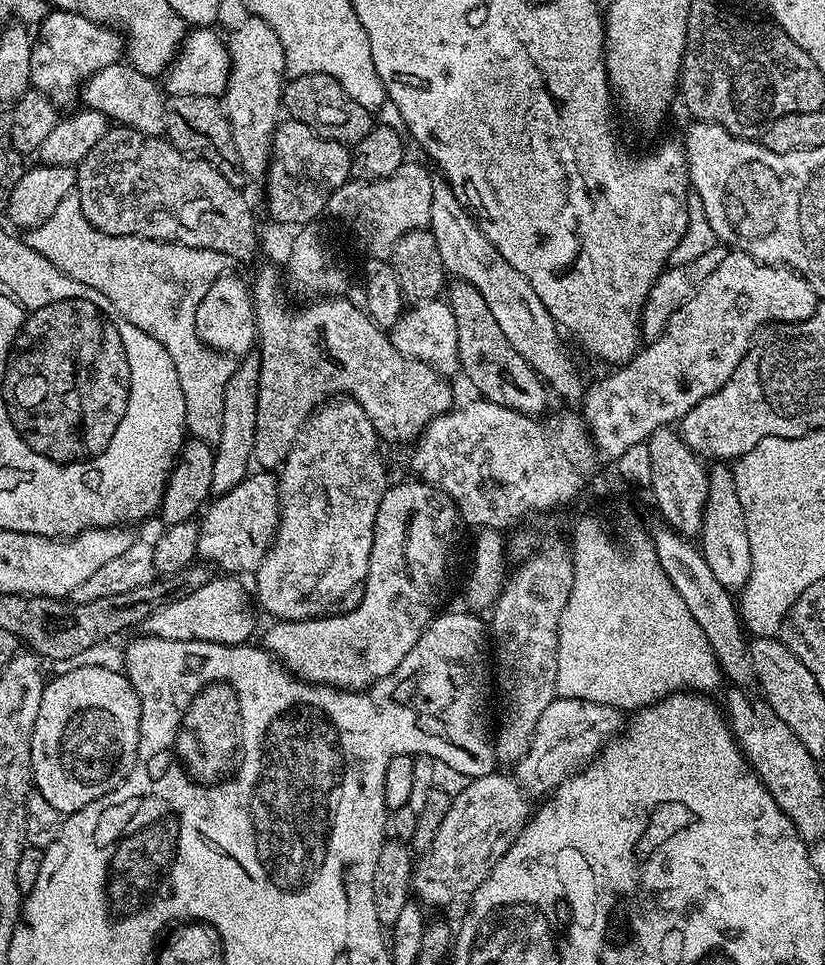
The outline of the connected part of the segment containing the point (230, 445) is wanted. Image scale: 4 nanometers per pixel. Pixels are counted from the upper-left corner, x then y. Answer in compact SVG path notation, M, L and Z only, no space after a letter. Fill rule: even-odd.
M249 354L235 365L230 382L226 386L224 399L224 425L222 434L214 445L213 493L229 492L238 482L242 482L253 463L254 430L258 418L258 382L260 381L259 355Z

